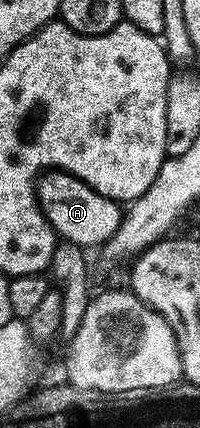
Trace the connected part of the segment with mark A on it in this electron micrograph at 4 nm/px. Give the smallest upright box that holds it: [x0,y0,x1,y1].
[36,169,123,249]

